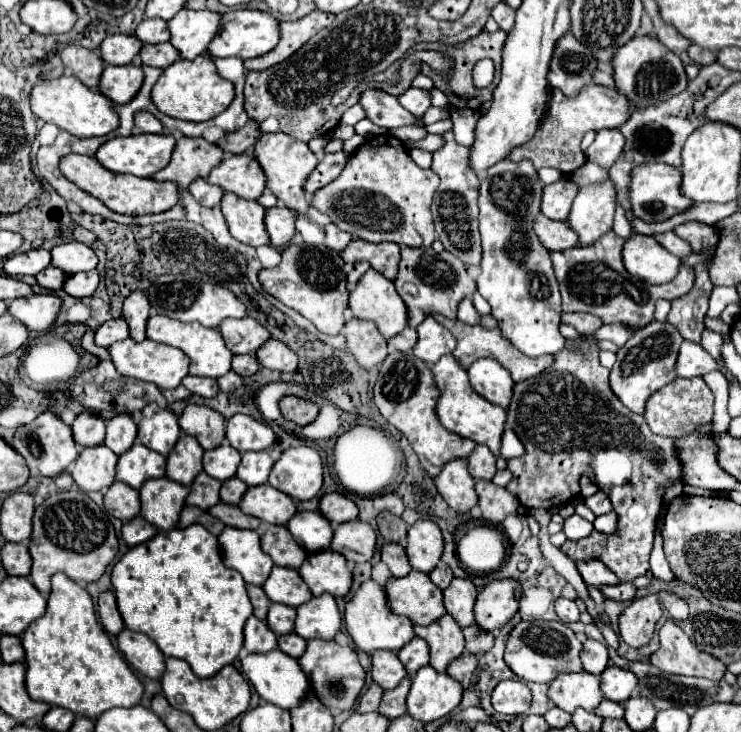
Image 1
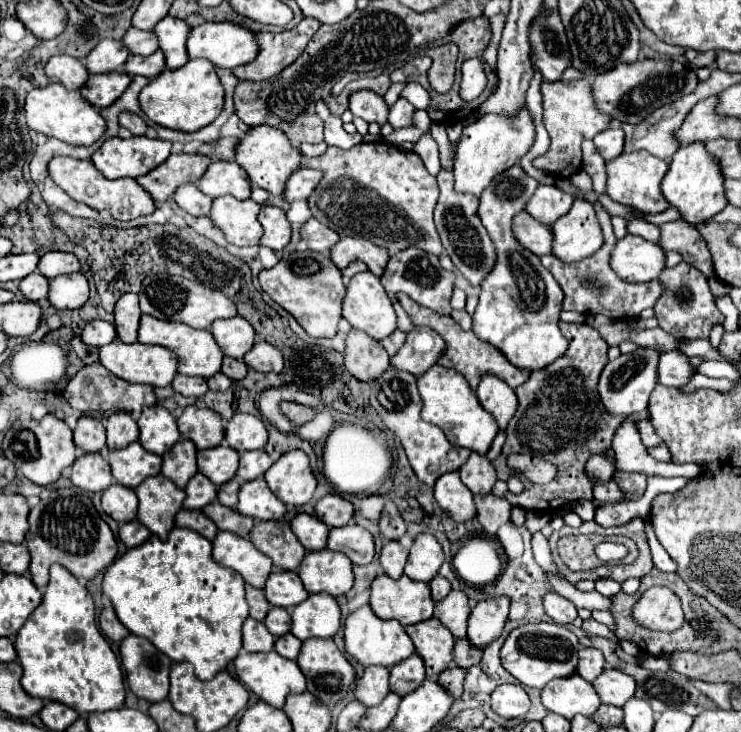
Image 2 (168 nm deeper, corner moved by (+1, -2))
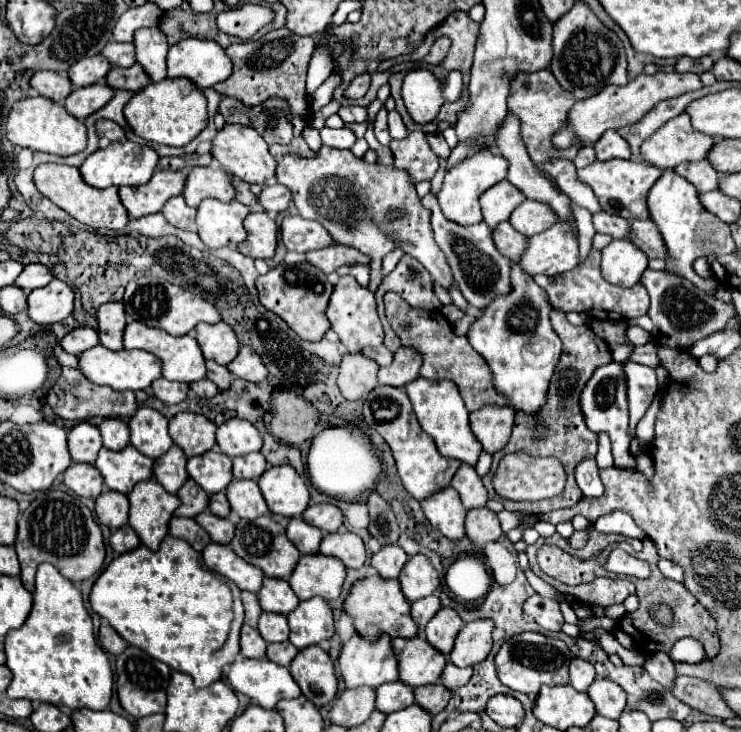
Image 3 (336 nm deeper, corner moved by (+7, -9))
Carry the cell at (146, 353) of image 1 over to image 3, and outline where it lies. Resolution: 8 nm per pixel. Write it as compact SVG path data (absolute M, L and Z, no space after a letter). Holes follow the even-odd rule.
M95 345L93 349L87 349L85 353L79 355L79 369L89 381L97 385L109 385L115 391L139 391L139 389L149 389L155 379L161 377L161 361L157 355L149 351L139 351L139 349L121 349L121 351L111 351L103 345Z

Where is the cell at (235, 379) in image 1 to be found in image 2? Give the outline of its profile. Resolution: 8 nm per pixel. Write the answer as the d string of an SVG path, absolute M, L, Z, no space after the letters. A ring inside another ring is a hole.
M213 374L207 378L207 384L209 384L209 390L227 390L233 382L225 376L225 374Z

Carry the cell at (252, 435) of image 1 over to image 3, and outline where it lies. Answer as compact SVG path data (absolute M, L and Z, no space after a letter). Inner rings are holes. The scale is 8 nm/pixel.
M227 419L223 425L217 427L217 445L221 453L233 459L251 451L261 451L263 437L253 427L253 423L245 419Z

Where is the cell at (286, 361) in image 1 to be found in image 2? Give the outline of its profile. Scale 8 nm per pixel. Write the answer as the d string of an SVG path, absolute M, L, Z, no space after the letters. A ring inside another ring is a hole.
M263 340L255 342L255 346L243 356L243 360L251 370L257 370L257 372L281 372L283 370L281 352Z

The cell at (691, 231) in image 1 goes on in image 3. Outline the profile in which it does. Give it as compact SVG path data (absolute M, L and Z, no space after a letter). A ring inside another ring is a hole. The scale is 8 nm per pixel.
M645 219L645 221L633 221L633 237L629 241L633 241L641 251L645 251L649 257L659 257L659 259L667 259L667 247L665 241L661 237L659 227L655 225L655 221Z

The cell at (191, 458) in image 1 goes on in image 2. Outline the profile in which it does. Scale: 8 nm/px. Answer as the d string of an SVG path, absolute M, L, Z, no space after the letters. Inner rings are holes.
M179 440L167 454L163 454L163 466L161 474L175 482L175 486L185 488L189 478L197 472L197 460L195 460L197 448L191 440Z

